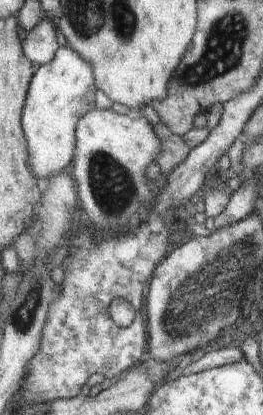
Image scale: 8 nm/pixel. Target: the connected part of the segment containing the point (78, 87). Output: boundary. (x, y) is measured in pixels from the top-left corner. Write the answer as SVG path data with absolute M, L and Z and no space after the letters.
M59 46L54 59L39 66L31 79L31 95L23 107L23 131L31 139L31 159L35 159L35 175L44 183L57 171L65 171L73 159L75 125L95 109L96 85L94 70L82 56L69 46Z

